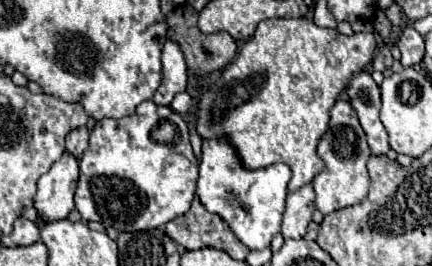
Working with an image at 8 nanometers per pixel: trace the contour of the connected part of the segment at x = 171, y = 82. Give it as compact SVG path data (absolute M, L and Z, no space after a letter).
M168 40L162 50L162 84L156 90L152 102L156 102L158 106L170 106L172 98L178 92L186 90L186 78L188 78L188 72L186 72L184 56L178 44Z

